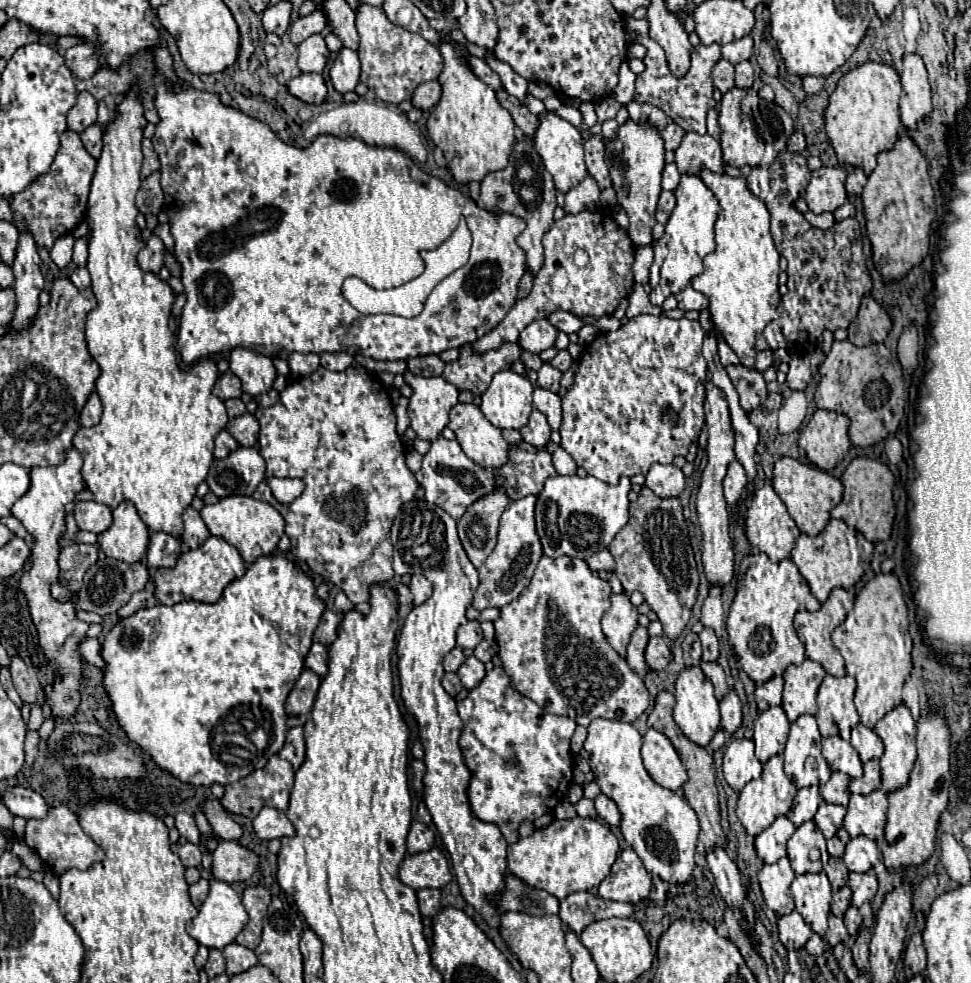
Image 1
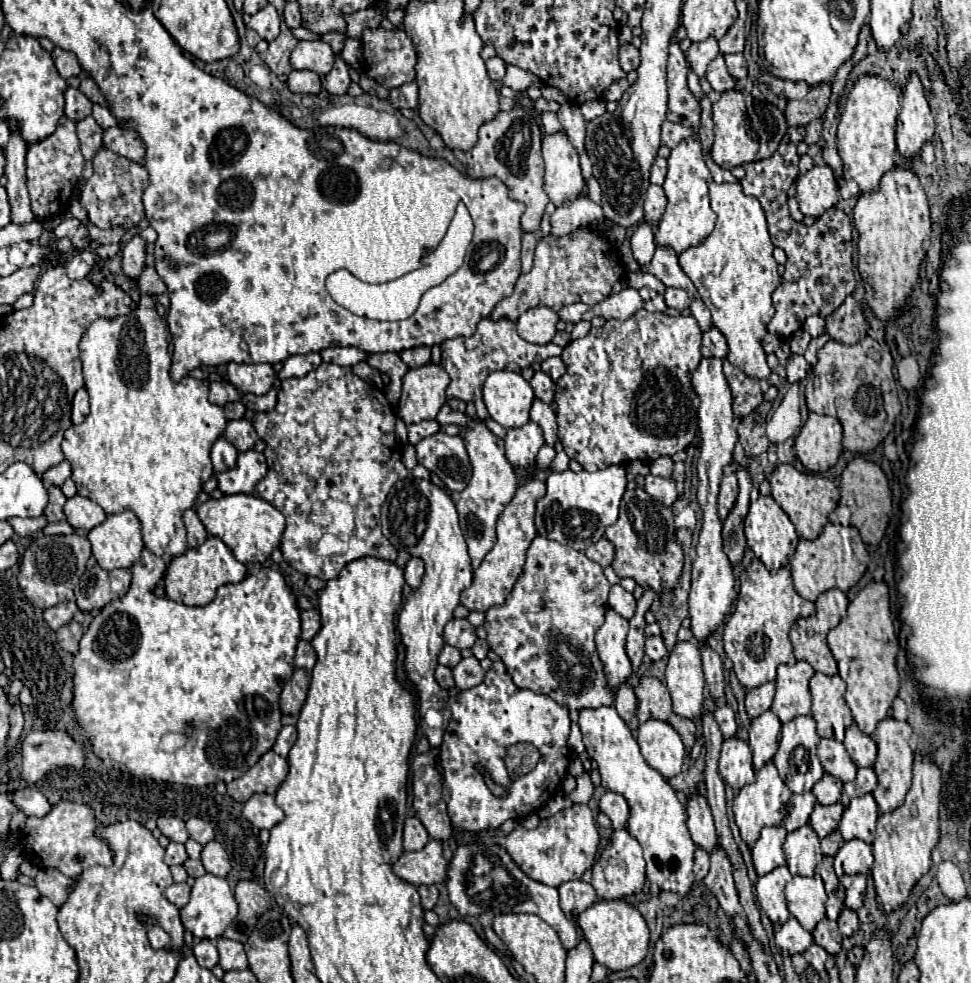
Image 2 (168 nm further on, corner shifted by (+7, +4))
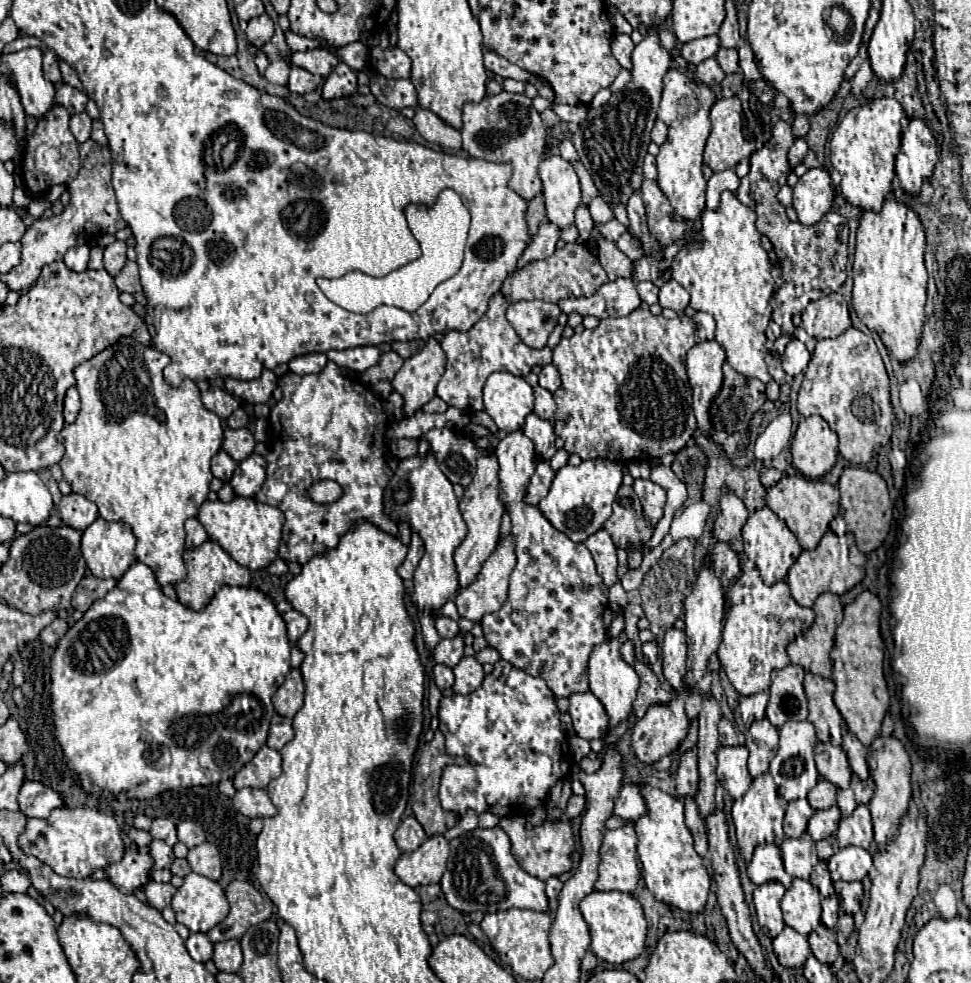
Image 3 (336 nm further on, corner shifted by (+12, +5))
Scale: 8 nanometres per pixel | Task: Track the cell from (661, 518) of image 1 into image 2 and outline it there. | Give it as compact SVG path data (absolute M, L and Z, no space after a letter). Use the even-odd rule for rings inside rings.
M642 488L626 490L620 502L620 518L614 526L606 528L606 538L616 546L612 568L620 578L634 578L640 586L652 586L658 594L672 590L682 572L682 546L676 542L674 514L670 508L654 502Z

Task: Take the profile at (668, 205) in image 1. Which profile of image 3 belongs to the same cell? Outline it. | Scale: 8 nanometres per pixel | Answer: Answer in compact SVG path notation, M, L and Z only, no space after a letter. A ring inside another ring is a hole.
M643 179L643 187L641 187L641 197L645 203L645 211L647 211L647 223L651 233L657 237L657 241L667 247L671 245L675 239L679 239L689 227L689 221L671 221L669 219L669 199L663 195L663 191L659 189L657 181L651 179Z

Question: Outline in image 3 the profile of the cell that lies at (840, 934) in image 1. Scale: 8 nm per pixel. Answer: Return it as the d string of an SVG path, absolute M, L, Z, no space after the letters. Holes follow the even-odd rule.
M819 925L813 933L809 933L809 945L811 945L811 953L821 963L831 965L839 957L835 931L833 929L825 929L825 925Z

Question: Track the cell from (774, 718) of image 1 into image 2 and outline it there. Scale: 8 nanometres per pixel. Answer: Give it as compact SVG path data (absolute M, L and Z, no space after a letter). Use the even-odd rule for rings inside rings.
M770 710L760 714L756 720L752 720L750 726L750 750L754 756L754 770L760 770L764 764L768 764L776 750L780 740L780 720Z

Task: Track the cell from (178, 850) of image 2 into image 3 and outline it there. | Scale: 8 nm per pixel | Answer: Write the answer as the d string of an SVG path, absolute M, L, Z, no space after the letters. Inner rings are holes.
M155 839L149 845L149 853L155 859L155 869L169 869L171 863L173 863L173 859L175 859L173 849L165 841L159 841L159 839Z

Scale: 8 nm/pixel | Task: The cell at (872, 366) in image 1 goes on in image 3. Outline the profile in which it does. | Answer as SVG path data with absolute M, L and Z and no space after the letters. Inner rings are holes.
M851 327L835 339L817 341L815 353L809 361L804 376L798 393L798 412L805 418L809 415L821 415L831 425L831 429L839 435L841 457L845 457L851 463L869 463L873 457L873 447L889 443L893 421L895 421L895 413L889 403L889 377L873 337Z

